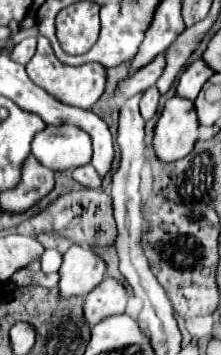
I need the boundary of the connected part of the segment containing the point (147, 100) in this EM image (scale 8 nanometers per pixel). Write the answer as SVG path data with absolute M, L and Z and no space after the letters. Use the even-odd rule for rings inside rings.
M149 87L143 93L143 97L141 97L141 115L143 115L145 121L149 121L151 117L155 117L157 107L159 107L159 97L161 97L161 93L155 87Z

